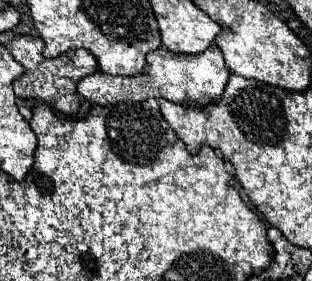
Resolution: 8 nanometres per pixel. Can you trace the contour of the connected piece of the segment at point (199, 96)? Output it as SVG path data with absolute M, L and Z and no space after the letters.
M217 46L207 48L197 54L173 54L167 48L157 48L145 58L145 70L137 76L109 76L103 72L93 72L77 84L77 92L93 104L113 106L119 102L143 102L147 98L167 98L179 104L199 104L207 106L221 98L225 84L229 80L229 68Z

